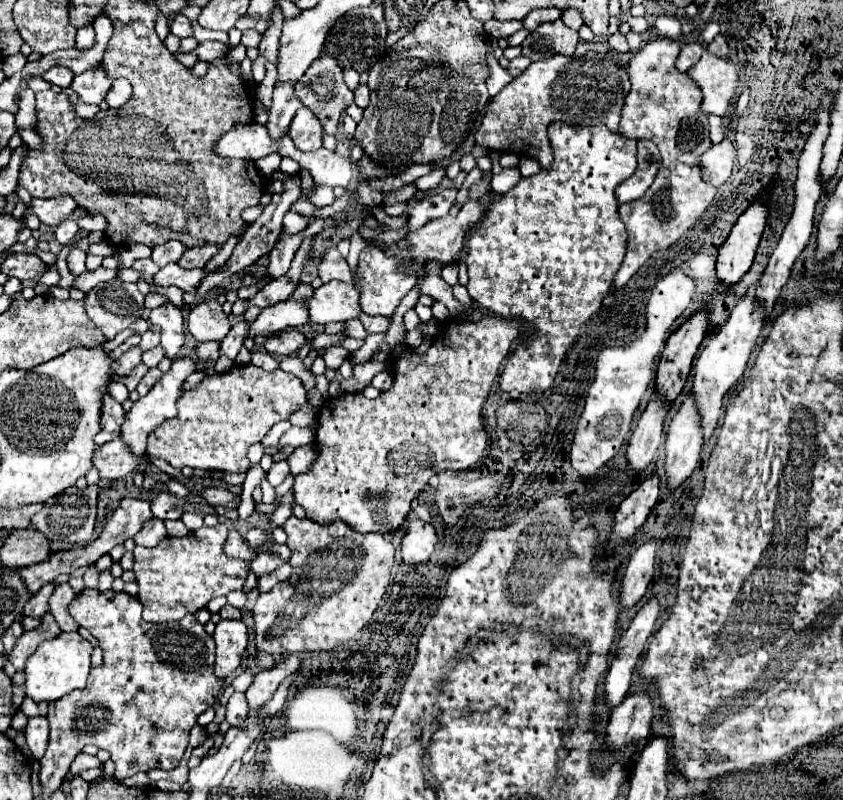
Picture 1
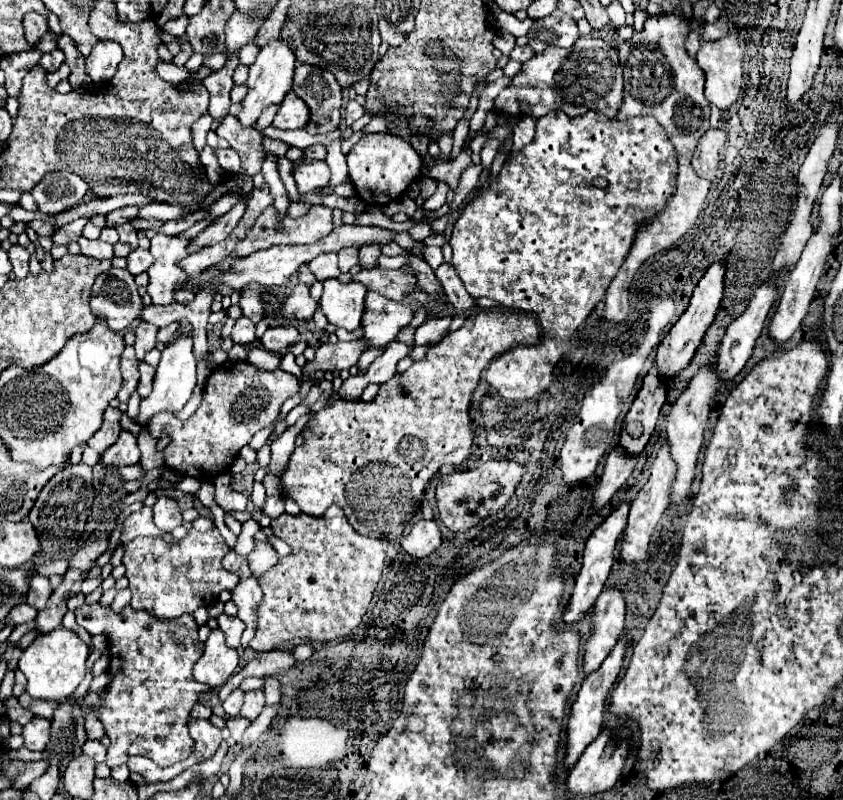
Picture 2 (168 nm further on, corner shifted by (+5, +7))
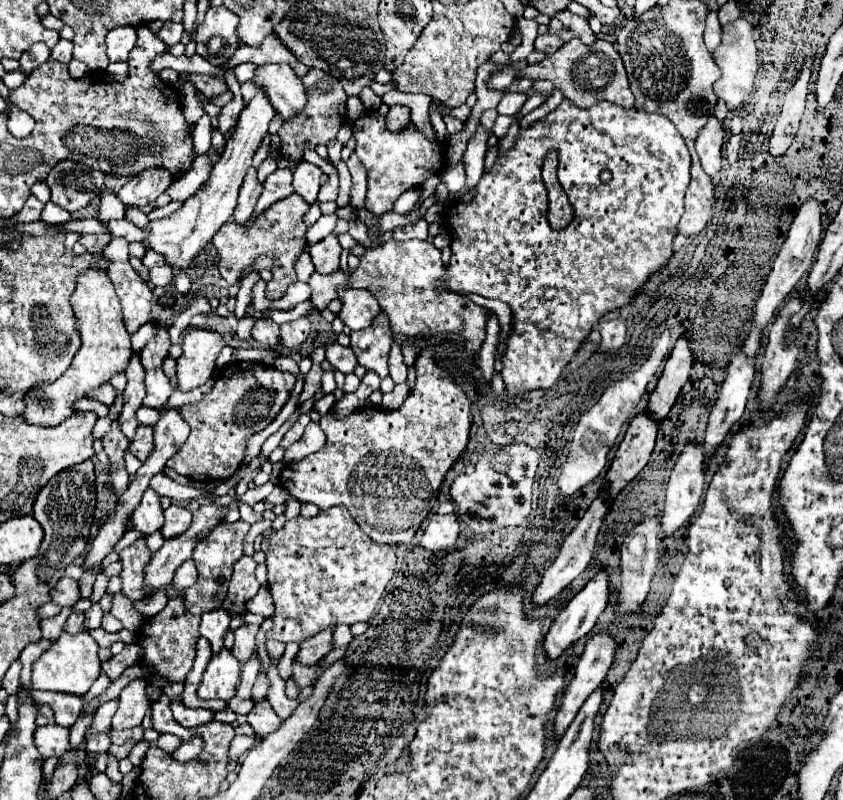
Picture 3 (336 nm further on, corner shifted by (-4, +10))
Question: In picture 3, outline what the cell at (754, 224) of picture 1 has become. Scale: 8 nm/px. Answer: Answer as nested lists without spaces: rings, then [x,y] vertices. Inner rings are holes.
[[[688,335],[680,337],[670,359],[666,361],[666,367],[664,367],[664,373],[654,389],[654,393],[650,395],[650,401],[648,401],[648,407],[646,407],[646,413],[650,415],[650,419],[654,419],[656,423],[662,423],[668,415],[668,411],[672,409],[680,389],[684,387],[684,383],[688,381],[690,377],[690,369],[694,365],[692,361],[692,353],[688,349],[690,341],[688,341]]]

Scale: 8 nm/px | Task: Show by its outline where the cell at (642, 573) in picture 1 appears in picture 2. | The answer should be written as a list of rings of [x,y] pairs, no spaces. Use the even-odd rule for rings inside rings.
[[[619,586],[603,588],[601,596],[595,602],[593,614],[593,630],[585,644],[585,658],[583,668],[585,674],[591,674],[601,666],[601,662],[609,656],[611,648],[615,646],[619,634],[625,628],[625,596]]]

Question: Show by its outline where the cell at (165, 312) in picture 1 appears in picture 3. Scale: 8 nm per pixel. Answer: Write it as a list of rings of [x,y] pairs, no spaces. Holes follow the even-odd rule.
[[[256,91],[254,99],[248,103],[248,107],[242,109],[238,127],[232,133],[232,137],[228,139],[226,149],[220,155],[220,161],[212,167],[208,181],[204,181],[202,187],[198,189],[198,193],[192,195],[190,199],[186,199],[178,211],[174,211],[166,219],[150,221],[146,229],[140,229],[138,225],[134,225],[128,219],[120,219],[120,221],[110,219],[110,221],[102,221],[102,225],[106,227],[106,231],[112,237],[114,235],[124,237],[129,243],[146,241],[154,251],[158,251],[166,257],[166,263],[174,269],[174,275],[180,269],[188,269],[194,255],[198,251],[202,251],[210,243],[214,233],[218,233],[218,229],[232,217],[234,207],[236,207],[236,199],[238,199],[238,189],[244,181],[246,169],[250,167],[256,149],[260,147],[264,135],[268,133],[268,123],[272,121],[272,117],[274,117],[274,109],[272,109],[268,97],[262,91]]]

